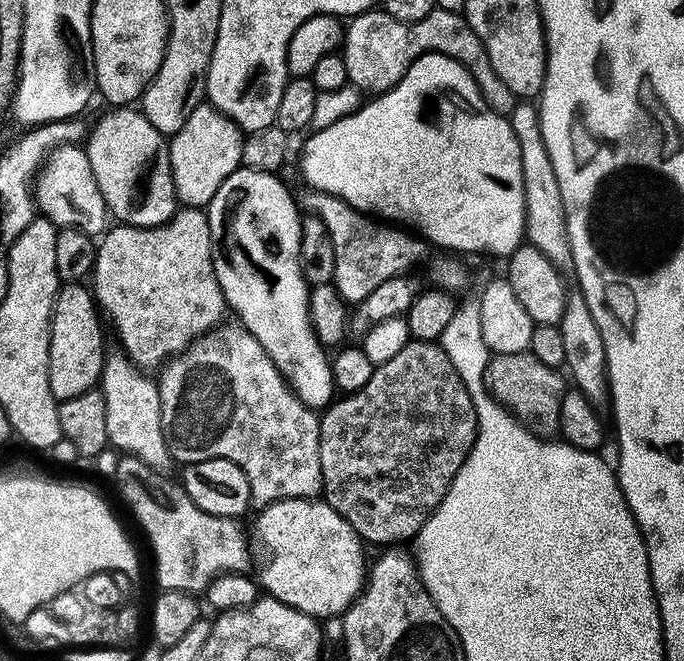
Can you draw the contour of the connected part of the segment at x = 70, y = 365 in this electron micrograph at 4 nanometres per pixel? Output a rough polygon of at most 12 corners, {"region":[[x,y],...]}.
{"region":[[83,283],[56,293],[48,373],[56,401],[99,385],[98,305]]}

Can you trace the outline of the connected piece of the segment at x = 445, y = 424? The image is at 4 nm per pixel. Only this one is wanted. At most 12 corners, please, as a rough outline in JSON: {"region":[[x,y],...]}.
{"region":[[439,343],[320,416],[322,499],[411,541],[476,440]]}

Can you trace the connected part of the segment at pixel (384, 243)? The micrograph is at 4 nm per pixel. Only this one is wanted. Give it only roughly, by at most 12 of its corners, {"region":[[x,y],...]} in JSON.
{"region":[[342,197],[299,207],[325,224],[332,280],[349,305],[408,274],[425,241]]}

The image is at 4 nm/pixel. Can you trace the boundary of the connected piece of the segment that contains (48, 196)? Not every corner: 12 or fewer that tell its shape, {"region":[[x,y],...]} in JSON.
{"region":[[85,149],[49,152],[34,181],[41,217],[89,238],[108,208]]}

